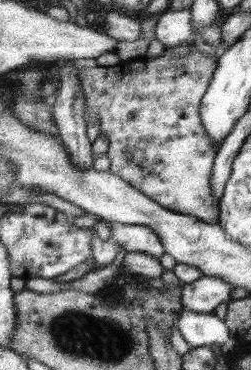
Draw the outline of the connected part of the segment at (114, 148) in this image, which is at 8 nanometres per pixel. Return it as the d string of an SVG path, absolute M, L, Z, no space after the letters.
M165 48L158 57L142 57L139 59L132 59L129 62L119 62L113 66L94 67L93 69L81 68L76 71L78 76L79 88L82 96L84 96L84 106L86 106L85 116L92 116L96 114L98 131L100 135L104 135L104 139L108 141L107 150L104 153L105 162L109 165L109 173L121 178L126 184L133 186L134 189L140 190L146 197L153 199L158 205L166 209L173 210L179 214L190 214L191 216L200 218L205 222L217 223L218 208L217 203L211 197L212 189L210 189L210 175L213 172L213 159L217 155L217 150L213 141L205 134L205 128L201 124L201 99L205 95L204 91L210 84L213 78L214 70L216 70L216 58L204 56L194 48L190 53L182 59L177 59L172 56L172 53Z

